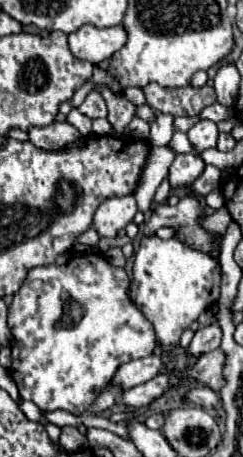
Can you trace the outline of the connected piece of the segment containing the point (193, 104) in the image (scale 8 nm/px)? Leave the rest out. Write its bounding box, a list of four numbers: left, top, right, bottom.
[143,79,215,117]

